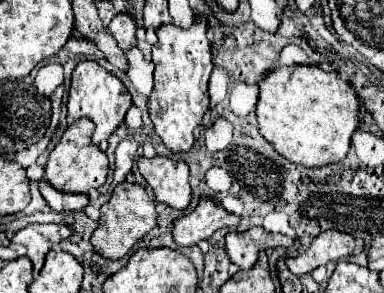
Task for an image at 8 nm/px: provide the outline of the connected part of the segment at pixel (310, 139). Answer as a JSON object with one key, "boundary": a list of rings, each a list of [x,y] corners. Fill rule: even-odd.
{"boundary":[[[317,65],[279,67],[265,73],[263,81],[259,83],[259,101],[257,101],[259,133],[273,145],[273,149],[279,155],[289,159],[291,163],[305,165],[305,167],[339,163],[345,159],[351,145],[351,133],[359,125],[359,119],[357,119],[359,105],[361,101],[357,93],[337,73],[327,73]]]}

